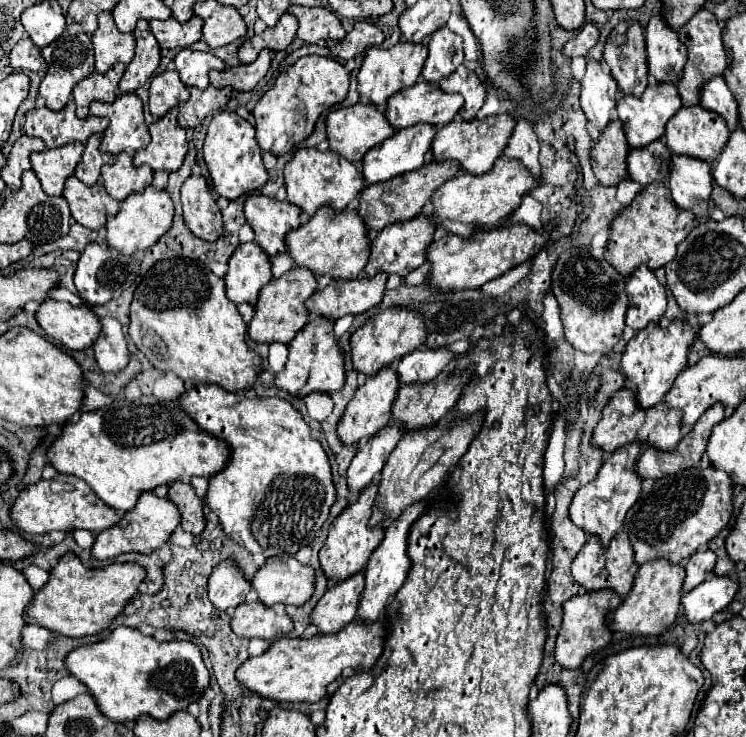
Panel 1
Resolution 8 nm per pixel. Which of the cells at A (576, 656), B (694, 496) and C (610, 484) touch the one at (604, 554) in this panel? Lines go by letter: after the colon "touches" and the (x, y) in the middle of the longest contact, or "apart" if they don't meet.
A: touches (603, 589)
B: touches (630, 543)
C: touches (601, 541)

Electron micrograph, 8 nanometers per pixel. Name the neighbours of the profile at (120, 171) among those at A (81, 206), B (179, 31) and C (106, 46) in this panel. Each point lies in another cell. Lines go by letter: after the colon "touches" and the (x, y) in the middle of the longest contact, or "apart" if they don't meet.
A: touches (107, 192)
B: apart
C: apart

